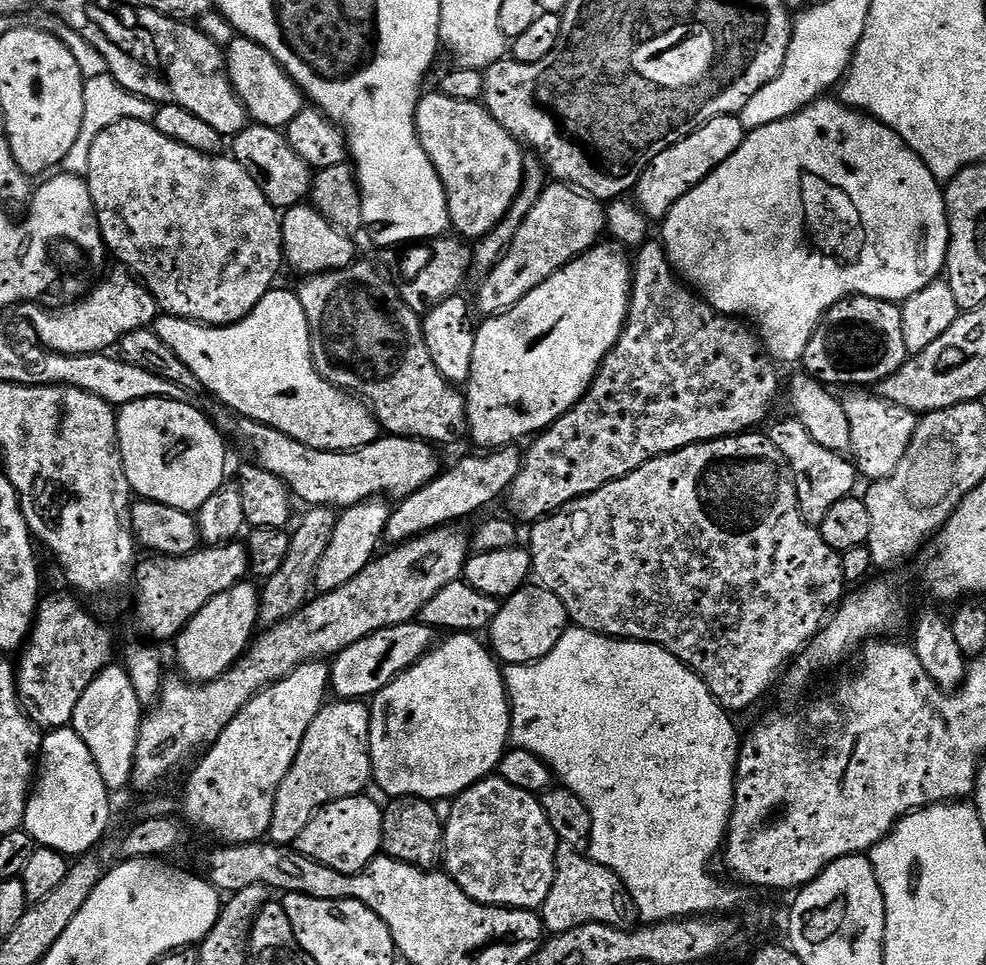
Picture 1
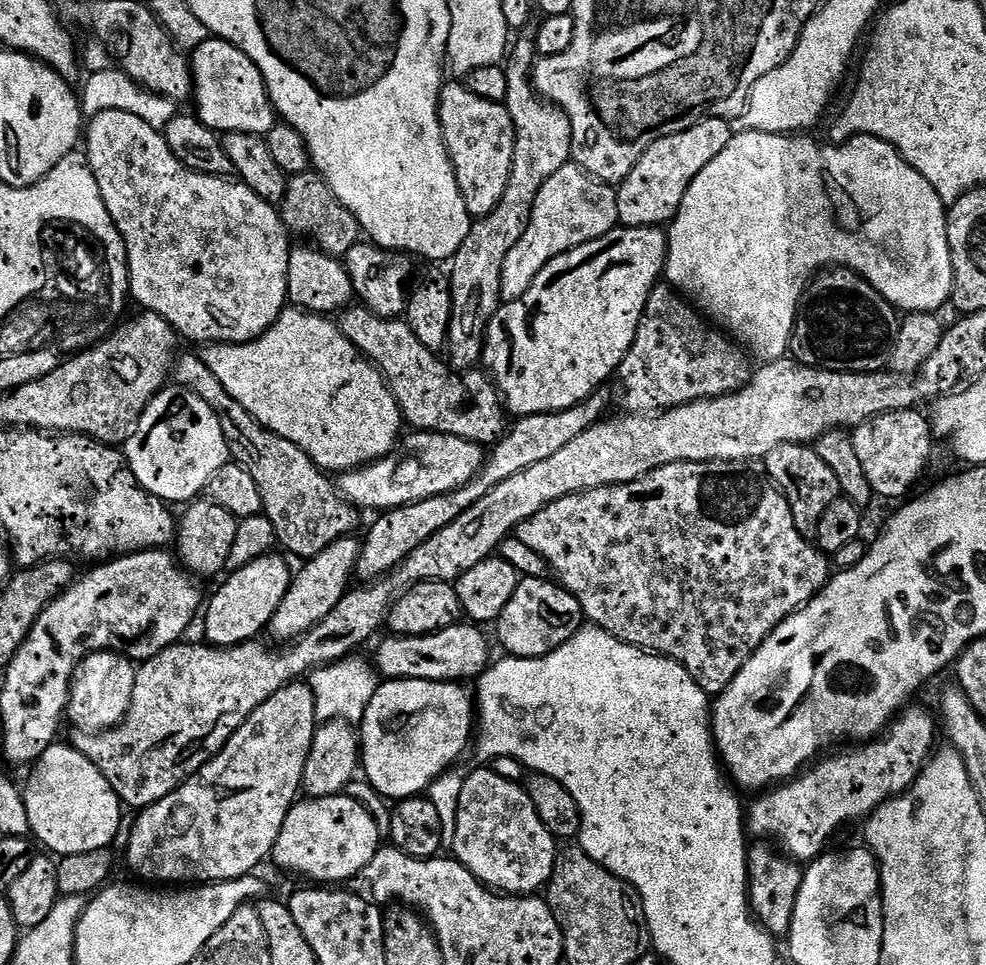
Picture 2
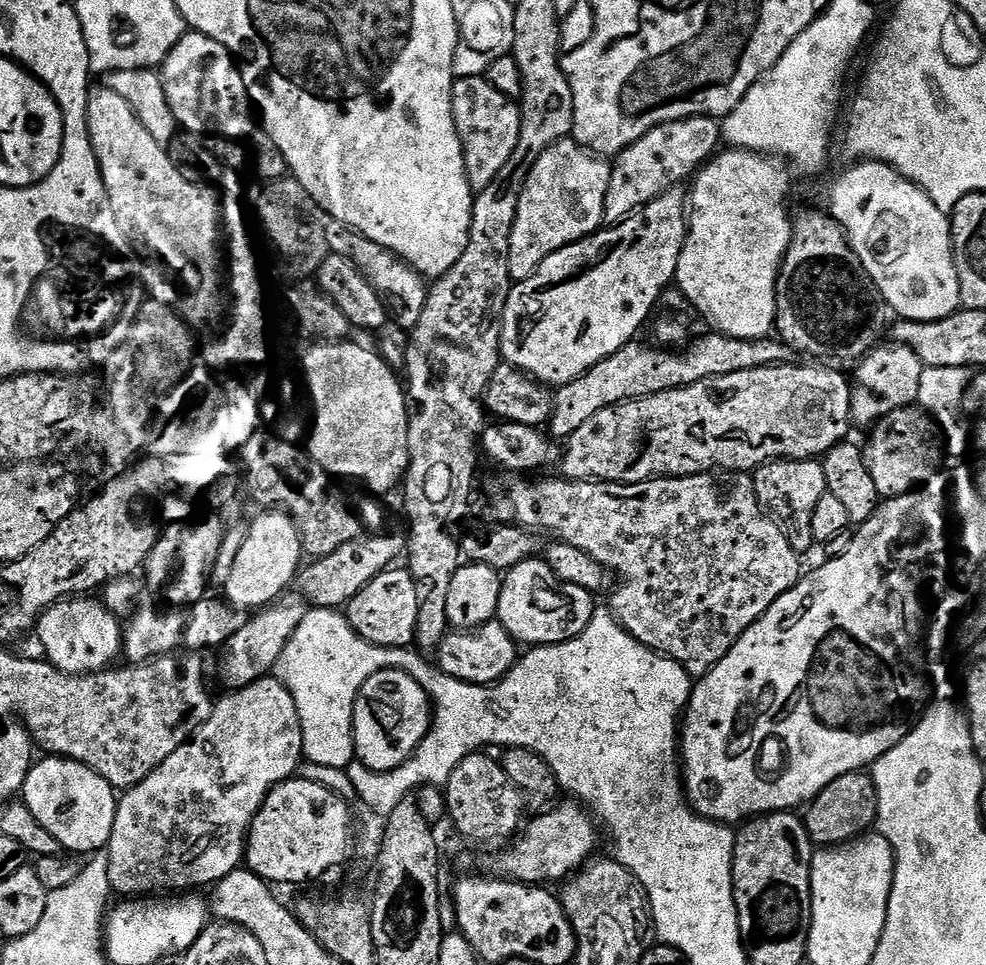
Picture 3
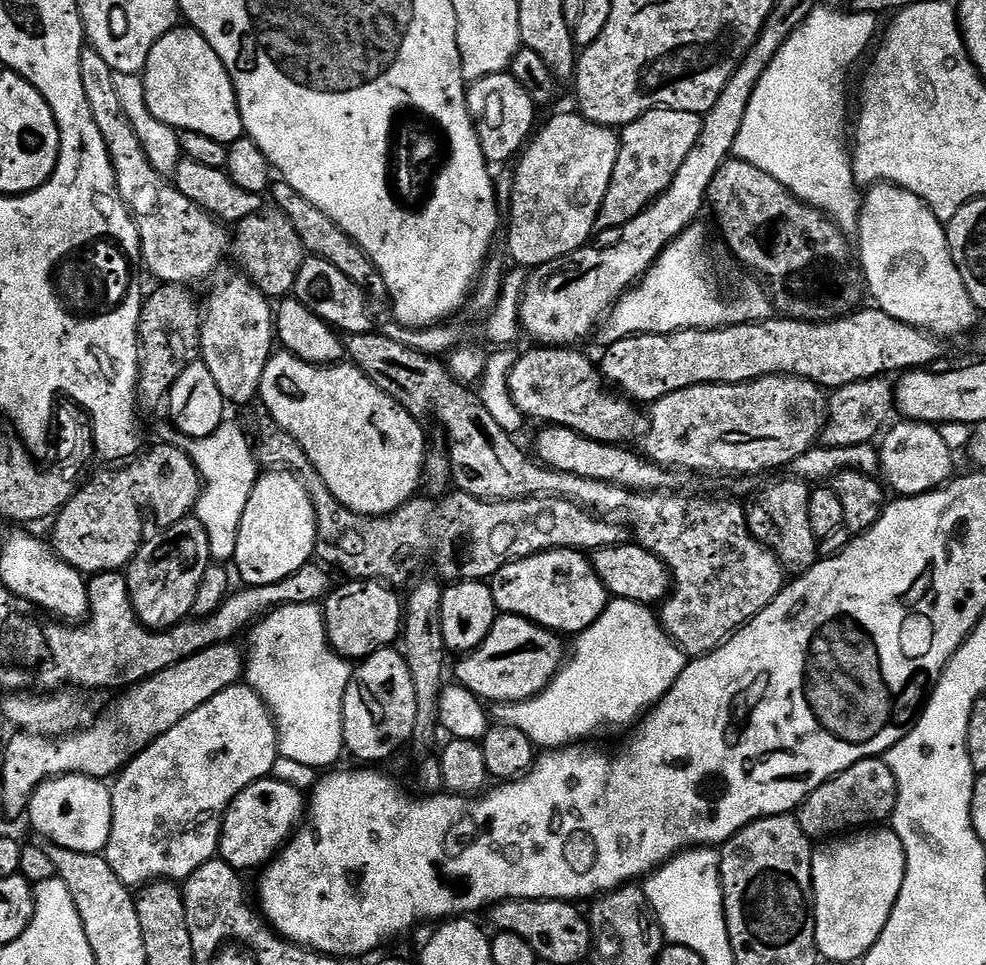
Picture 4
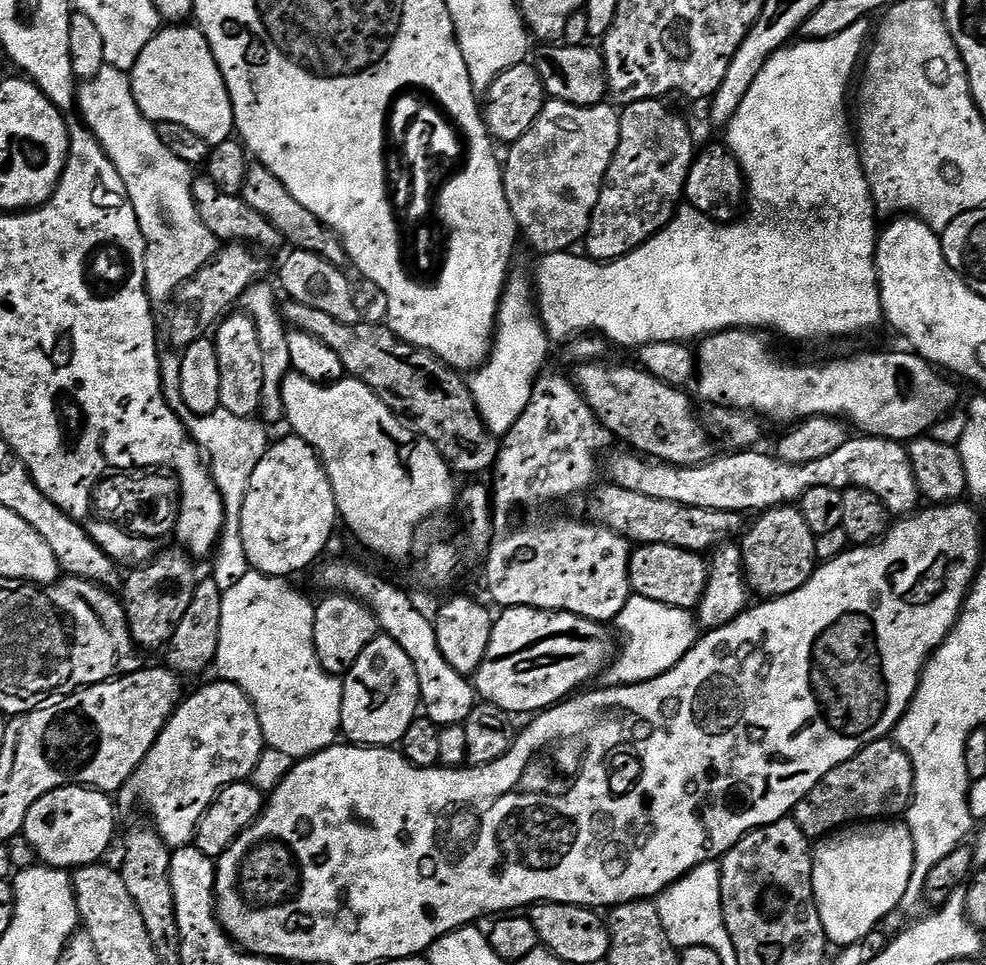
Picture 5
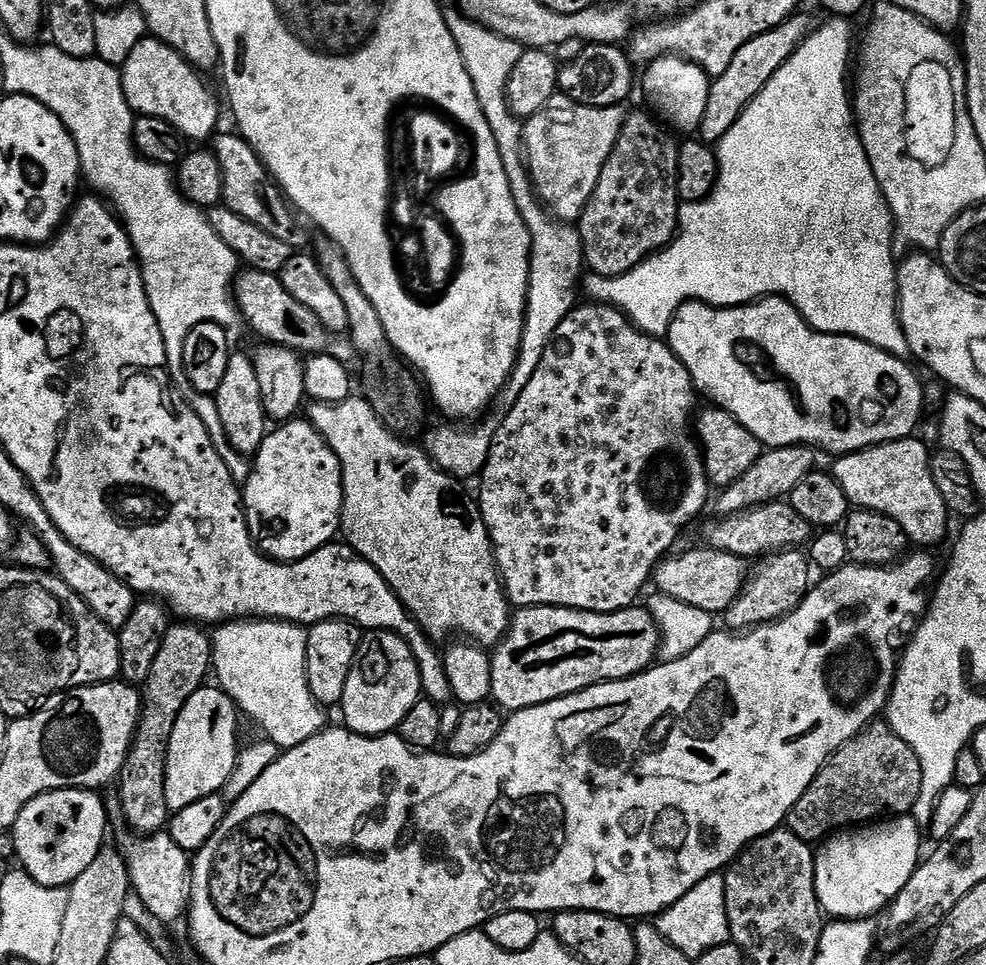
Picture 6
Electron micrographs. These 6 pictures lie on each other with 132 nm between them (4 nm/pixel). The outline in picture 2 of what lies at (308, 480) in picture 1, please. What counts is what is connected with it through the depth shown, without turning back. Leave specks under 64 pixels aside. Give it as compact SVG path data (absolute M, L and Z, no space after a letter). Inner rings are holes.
M412 430L409 433L409 436L406 437L407 435L405 435L387 456L381 456L379 460L374 460L371 464L339 473L340 495L349 504L357 509L380 508L376 510L387 510L389 508L400 508L403 504L413 504L418 500L425 500L431 496L441 496L447 492L452 492L456 488L461 488L466 482L472 480L480 472L480 467L484 465L485 449L474 440L451 436L446 432Z

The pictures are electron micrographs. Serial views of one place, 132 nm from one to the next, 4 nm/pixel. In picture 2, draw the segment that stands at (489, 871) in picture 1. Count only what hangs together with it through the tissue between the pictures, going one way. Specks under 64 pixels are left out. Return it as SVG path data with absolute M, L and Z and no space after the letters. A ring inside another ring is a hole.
M485 766L485 768L476 768L468 777L466 775L463 777L460 785L458 806L456 807L456 833L450 848L451 851L456 851L453 852L455 859L459 860L462 866L466 866L466 870L470 870L470 874L474 874L481 880L481 883L488 885L490 888L501 890L506 894L536 894L547 885L549 878L552 876L558 851L558 840L557 837L552 835L552 831L542 822L542 818L538 818L538 810L534 810L534 802L530 802L527 791L517 781L500 777L491 767Z

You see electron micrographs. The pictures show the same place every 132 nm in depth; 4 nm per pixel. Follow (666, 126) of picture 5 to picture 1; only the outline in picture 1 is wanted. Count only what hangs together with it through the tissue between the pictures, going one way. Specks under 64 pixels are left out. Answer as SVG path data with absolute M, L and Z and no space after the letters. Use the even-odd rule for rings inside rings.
M739 115L719 116L703 121L699 126L681 135L680 141L658 154L654 162L648 164L634 189L634 200L649 221L660 222L674 205L688 192L693 192L738 146L742 146L746 130Z

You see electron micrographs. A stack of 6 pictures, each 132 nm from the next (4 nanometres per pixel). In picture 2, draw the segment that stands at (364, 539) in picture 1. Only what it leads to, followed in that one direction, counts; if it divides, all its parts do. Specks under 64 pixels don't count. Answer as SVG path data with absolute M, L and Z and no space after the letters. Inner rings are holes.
M351 535L341 536L333 544L324 547L318 555L311 557L300 573L297 571L293 575L286 594L272 614L270 632L280 639L277 641L290 642L302 636L313 625L324 620L334 606L338 606L345 592L349 591L348 579L353 579L356 560L360 556L361 541L352 539Z

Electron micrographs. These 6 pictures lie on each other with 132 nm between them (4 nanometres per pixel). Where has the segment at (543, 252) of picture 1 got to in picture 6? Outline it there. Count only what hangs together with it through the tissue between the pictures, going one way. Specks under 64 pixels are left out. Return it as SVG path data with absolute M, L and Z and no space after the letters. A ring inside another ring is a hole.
M557 94L538 114L523 121L528 173L532 175L536 195L553 217L565 222L579 221L594 194L602 166L606 166L606 158L610 158L618 142L625 115L625 109L618 104L605 108L582 106L568 96Z

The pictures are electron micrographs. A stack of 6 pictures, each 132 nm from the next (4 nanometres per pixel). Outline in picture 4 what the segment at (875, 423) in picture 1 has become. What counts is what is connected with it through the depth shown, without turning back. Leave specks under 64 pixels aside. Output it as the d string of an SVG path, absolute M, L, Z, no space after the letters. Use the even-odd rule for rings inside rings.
M904 420L899 423L896 425L893 423L883 433L878 444L879 471L884 472L883 483L891 491L893 488L896 491L895 495L900 498L921 496L936 488L944 487L954 476L954 471L952 472L954 453L950 450L950 446L946 446L939 427L935 424L919 424L917 420Z

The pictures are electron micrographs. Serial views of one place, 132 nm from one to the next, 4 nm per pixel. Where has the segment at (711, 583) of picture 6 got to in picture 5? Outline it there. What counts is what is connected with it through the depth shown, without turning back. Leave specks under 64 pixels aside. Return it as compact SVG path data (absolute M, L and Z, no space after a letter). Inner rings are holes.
M641 544L630 558L630 582L635 595L675 608L695 609L704 597L710 575L705 557L669 544Z

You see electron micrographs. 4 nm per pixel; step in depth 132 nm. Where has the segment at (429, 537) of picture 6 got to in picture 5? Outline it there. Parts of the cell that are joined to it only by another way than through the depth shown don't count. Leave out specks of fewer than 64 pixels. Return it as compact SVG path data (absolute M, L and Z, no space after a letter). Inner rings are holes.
M289 374L282 382L280 387L279 407L284 407L284 416L288 419L288 424L295 435L301 438L313 448L324 463L326 474L330 478L330 486L334 490L334 498L336 499L336 510L339 519L356 535L356 540L364 548L369 548L376 556L381 556L384 560L404 560L408 555L411 557L412 552L412 535L416 532L419 524L424 524L431 518L435 512L444 512L448 507L455 505L458 500L458 487L456 488L457 477L450 469L446 460L438 449L424 436L417 434L401 417L390 411L385 404L374 394L374 390L370 390L370 386L366 386L360 380L345 378L339 380L337 384L315 384L306 378L295 374Z

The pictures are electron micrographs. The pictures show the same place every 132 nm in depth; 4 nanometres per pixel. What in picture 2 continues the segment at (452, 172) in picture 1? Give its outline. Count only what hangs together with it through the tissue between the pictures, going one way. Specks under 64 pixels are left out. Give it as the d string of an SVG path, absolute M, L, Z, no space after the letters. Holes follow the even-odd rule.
M445 83L440 89L440 125L462 198L472 202L468 205L468 215L479 218L487 216L490 208L489 205L475 204L475 200L482 199L487 192L503 189L508 183L516 131L508 109L501 101L480 98L467 83L456 83L460 84Z

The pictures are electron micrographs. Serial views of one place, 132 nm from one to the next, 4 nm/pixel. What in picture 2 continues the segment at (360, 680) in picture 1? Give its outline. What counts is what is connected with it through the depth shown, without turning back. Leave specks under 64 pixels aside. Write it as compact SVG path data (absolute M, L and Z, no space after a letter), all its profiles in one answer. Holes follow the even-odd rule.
M457 622L421 636L388 634L376 648L374 668L381 677L398 680L475 681L489 667L485 629L472 622Z

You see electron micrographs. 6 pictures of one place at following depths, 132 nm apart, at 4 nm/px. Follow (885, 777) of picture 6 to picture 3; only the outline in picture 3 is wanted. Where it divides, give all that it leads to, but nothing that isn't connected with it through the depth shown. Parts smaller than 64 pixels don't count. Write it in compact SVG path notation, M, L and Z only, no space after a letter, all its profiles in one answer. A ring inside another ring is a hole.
M861 770L842 774L842 778L830 782L830 786L826 786L816 795L815 800L807 805L808 816L805 815L803 821L813 845L831 846L865 835L875 825L877 810L876 787L871 775L867 771Z

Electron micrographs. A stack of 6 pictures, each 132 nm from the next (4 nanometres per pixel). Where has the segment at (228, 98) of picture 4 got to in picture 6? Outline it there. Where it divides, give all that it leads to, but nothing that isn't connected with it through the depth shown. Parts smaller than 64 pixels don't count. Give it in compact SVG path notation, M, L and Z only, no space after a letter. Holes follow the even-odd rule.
M146 38L138 42L138 46L130 50L130 58L126 58L122 65L122 75L126 102L131 106L133 113L162 118L192 142L204 142L204 139L207 141L217 131L220 104L208 93L208 88L200 77L203 75L186 57L162 41Z

